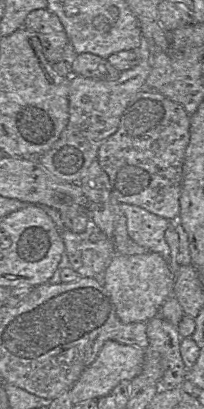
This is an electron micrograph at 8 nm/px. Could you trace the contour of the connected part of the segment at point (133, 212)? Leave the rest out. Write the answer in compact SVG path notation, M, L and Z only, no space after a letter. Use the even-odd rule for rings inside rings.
M120 204L120 210L126 218L129 237L149 252L160 254L170 266L170 248L164 234L172 222L131 204Z

